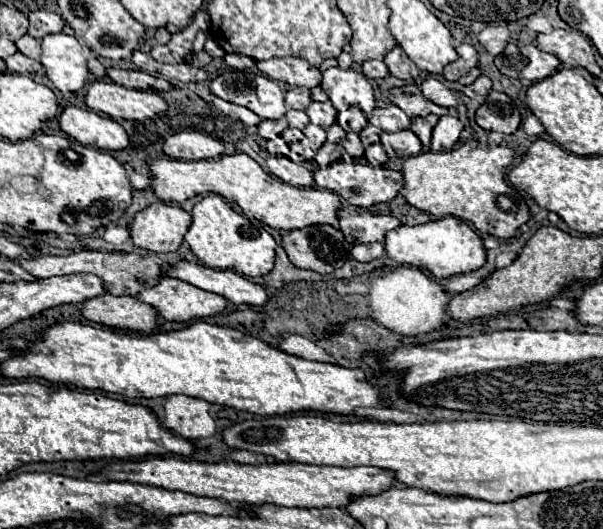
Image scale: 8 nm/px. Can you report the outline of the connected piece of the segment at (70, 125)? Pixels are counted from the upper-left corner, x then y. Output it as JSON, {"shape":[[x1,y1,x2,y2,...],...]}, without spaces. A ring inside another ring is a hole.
{"shape":[[75,105,63,109,59,117,59,127,75,141,83,145,93,145,103,151,119,151,129,145,129,137,119,123,89,109,79,109]]}

